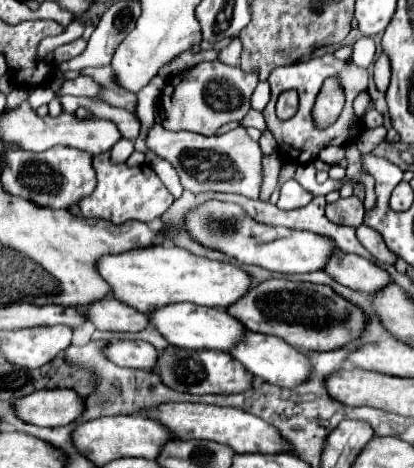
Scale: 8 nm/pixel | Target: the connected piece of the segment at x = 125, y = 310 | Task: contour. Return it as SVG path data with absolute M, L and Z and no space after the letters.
M103 299L99 303L93 303L87 311L89 321L99 331L143 331L149 327L149 313L133 311L127 303L121 303L117 299Z

